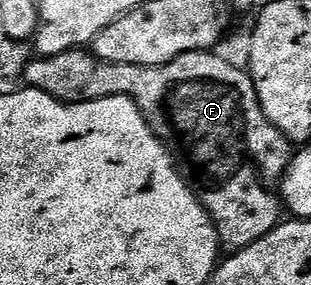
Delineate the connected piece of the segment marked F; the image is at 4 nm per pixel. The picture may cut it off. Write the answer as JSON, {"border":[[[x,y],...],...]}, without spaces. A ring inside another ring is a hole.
{"border":[[[84,49],[74,51],[63,51],[57,55],[45,55],[36,57],[36,60],[25,62],[22,72],[23,82],[27,86],[38,89],[50,97],[60,99],[63,103],[85,103],[91,99],[101,99],[107,95],[124,95],[136,103],[136,107],[142,113],[142,117],[148,122],[148,128],[156,134],[157,139],[165,144],[169,155],[172,157],[172,163],[176,166],[177,173],[182,177],[182,181],[192,190],[198,202],[204,206],[205,213],[212,219],[213,225],[216,226],[216,237],[221,244],[228,249],[239,249],[248,247],[254,241],[258,241],[264,235],[269,235],[282,219],[282,203],[278,198],[278,184],[283,176],[284,168],[288,166],[289,159],[294,154],[294,147],[291,142],[284,138],[284,134],[268,120],[262,113],[260,102],[256,96],[256,90],[252,84],[252,77],[248,74],[243,66],[235,67],[228,59],[223,59],[220,55],[212,55],[211,50],[206,51],[184,51],[178,57],[174,57],[168,63],[147,67],[146,65],[130,65],[129,63],[108,63],[104,59],[98,59],[95,55]]]}

